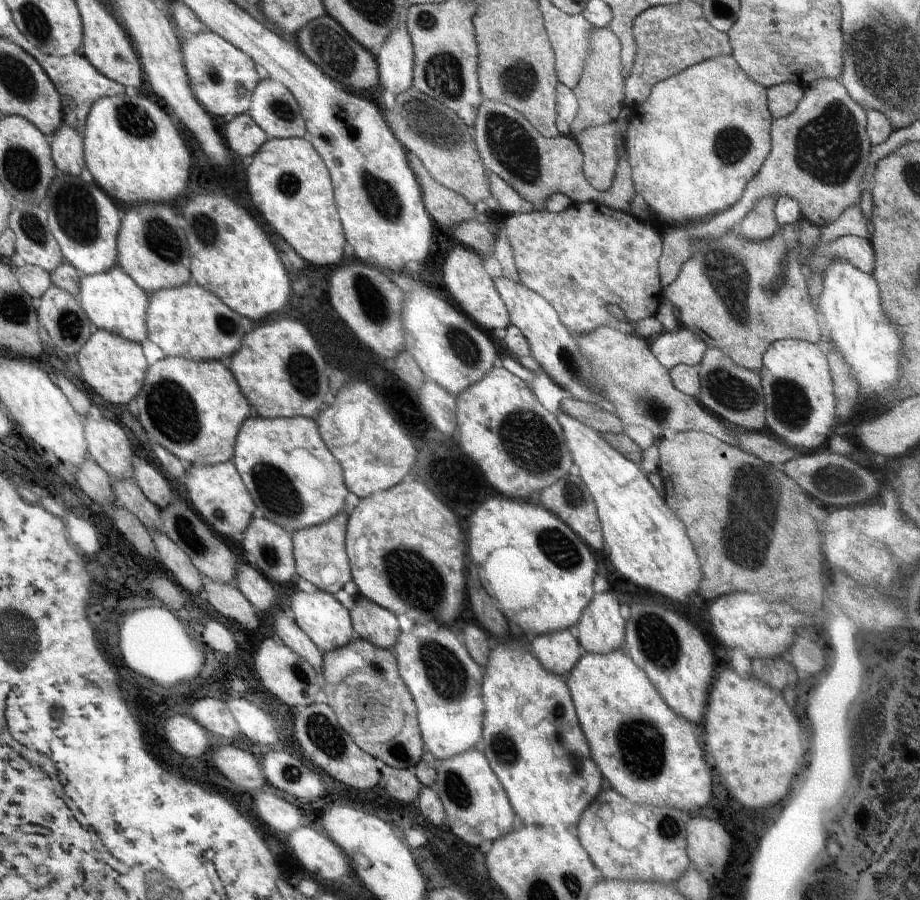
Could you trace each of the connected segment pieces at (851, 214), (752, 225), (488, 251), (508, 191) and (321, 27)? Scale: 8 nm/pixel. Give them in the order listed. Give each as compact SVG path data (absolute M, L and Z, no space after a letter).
M852 204L833 223L820 228L820 240L828 244L828 242L833 242L838 237L846 235L856 235L867 239L870 234L868 233L866 221L861 205Z
M760 198L746 214L737 229L746 240L766 240L780 228L774 211L776 201L776 198Z
M468 220L468 222L460 222L458 226L450 230L454 239L462 245L478 252L483 259L492 258L494 256L494 244L496 241L494 235L480 222L476 220Z
M486 172L488 180L490 180L490 192L494 200L500 204L499 213L506 215L514 215L518 213L529 213L534 211L534 206L530 202L526 202L524 198L516 192L506 180L502 180L500 176L493 172Z
M326 14L311 20L297 34L297 46L326 76L350 90L368 90L380 85L378 62L344 27Z

